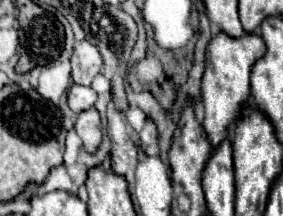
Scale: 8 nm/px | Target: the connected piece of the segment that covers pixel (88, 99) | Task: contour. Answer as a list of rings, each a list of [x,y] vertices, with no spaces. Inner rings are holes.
[[[73,84],[69,90],[69,108],[77,114],[85,112],[87,108],[93,108],[95,100],[97,100],[97,94],[89,86]]]

